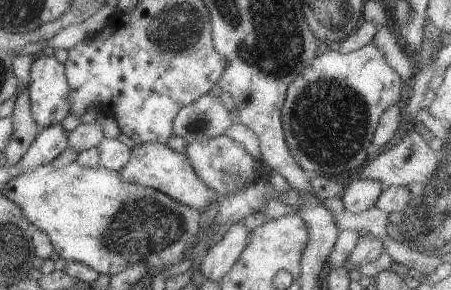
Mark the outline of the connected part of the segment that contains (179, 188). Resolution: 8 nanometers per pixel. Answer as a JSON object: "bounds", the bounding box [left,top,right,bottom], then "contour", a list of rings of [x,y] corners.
{"bounds":[118,143,219,214],"contour":[[[161,143],[135,145],[132,150],[129,162],[118,171],[123,180],[159,190],[185,206],[195,208],[199,214],[208,209],[212,203],[218,202],[219,194],[213,188],[203,184],[203,180],[199,178],[199,174],[195,173],[195,168],[191,165],[191,158],[188,158],[185,152],[176,152]]]}

